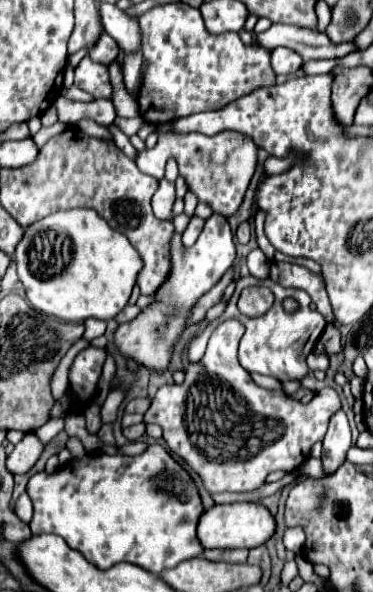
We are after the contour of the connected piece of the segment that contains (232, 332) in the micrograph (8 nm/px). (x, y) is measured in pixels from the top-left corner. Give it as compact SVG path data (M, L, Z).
M237 319L223 321L211 333L201 363L187 367L185 381L181 385L163 385L145 413L145 423L161 425L163 439L171 453L181 457L201 477L209 493L253 491L259 489L265 483L265 477L273 471L295 471L309 457L311 447L325 437L329 419L339 411L339 401L335 401L339 395L333 387L319 389L307 405L281 391L259 387L237 361L237 345L243 331L245 329Z

